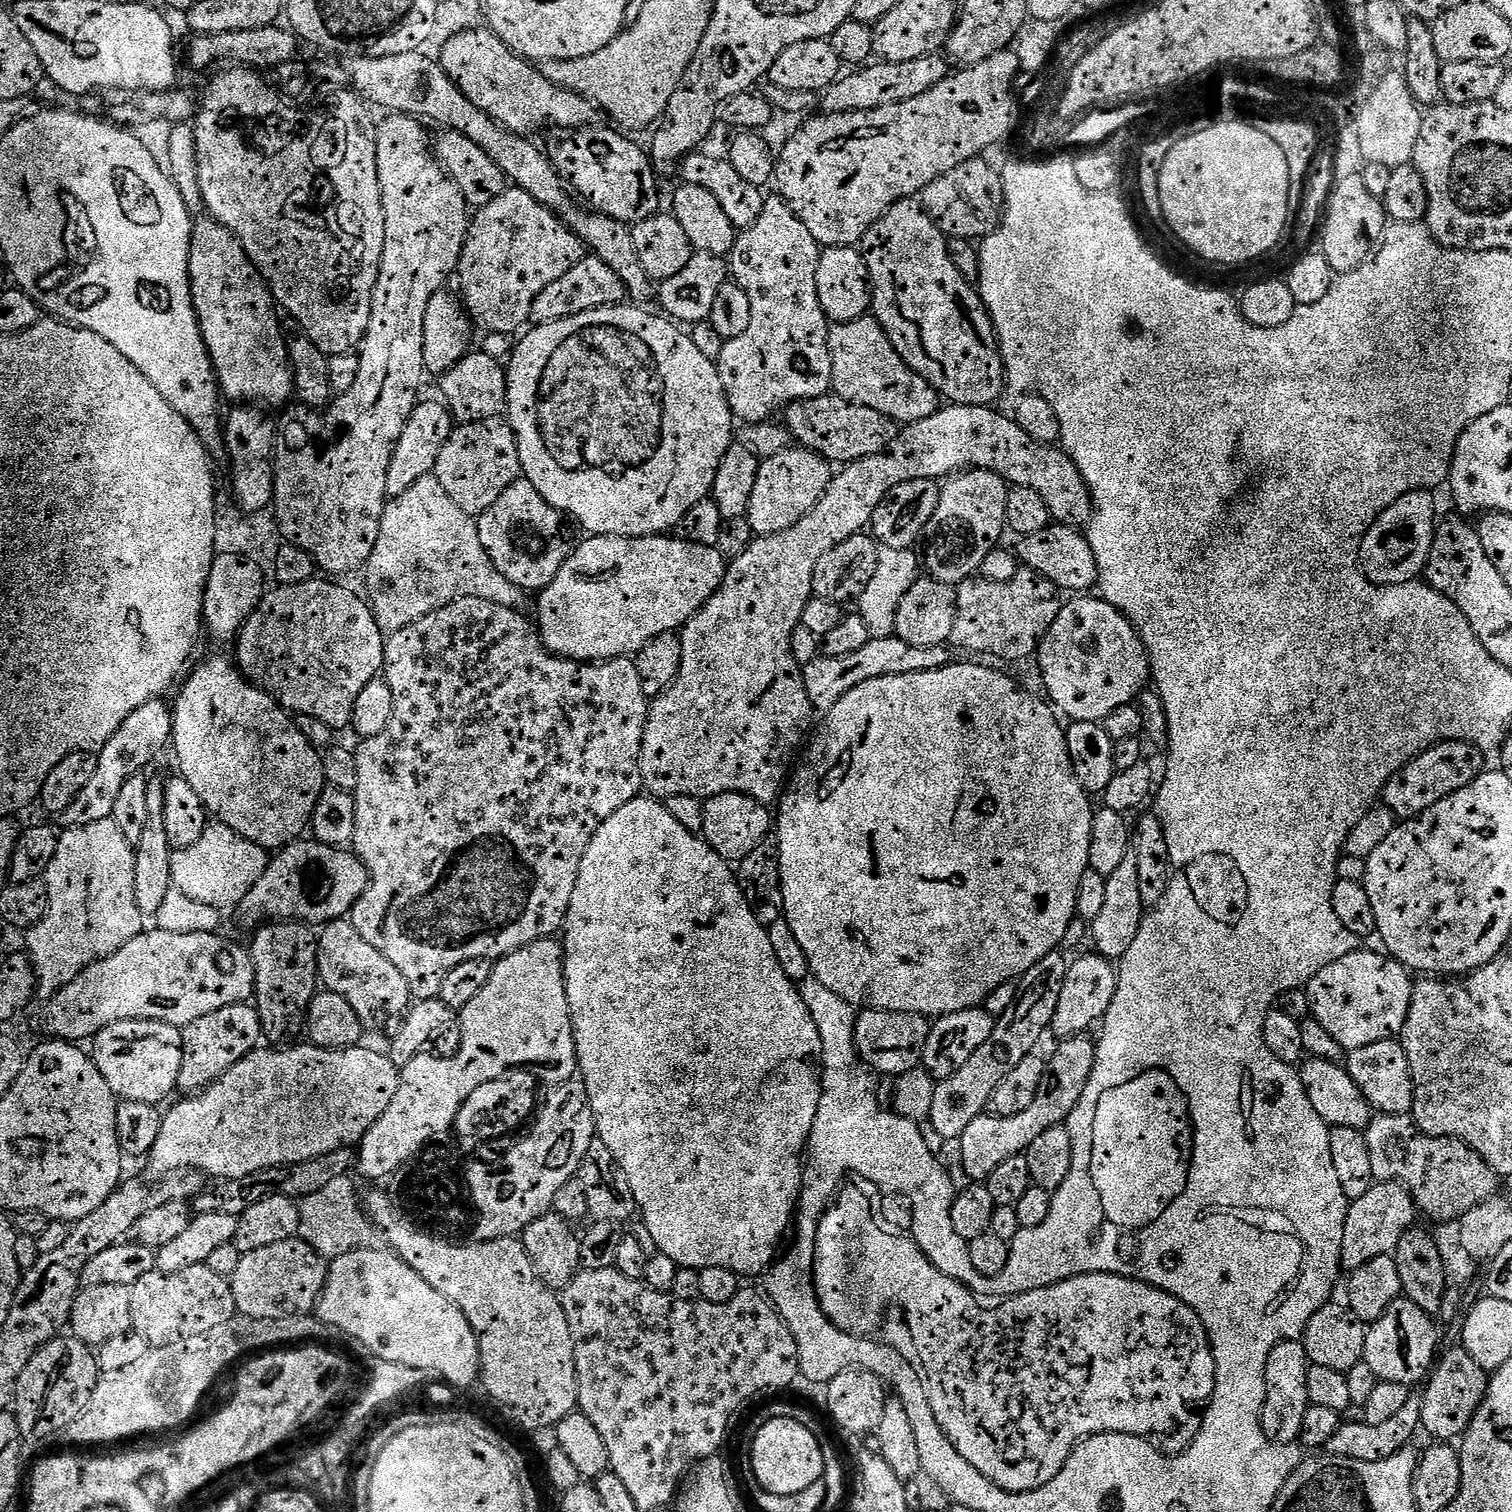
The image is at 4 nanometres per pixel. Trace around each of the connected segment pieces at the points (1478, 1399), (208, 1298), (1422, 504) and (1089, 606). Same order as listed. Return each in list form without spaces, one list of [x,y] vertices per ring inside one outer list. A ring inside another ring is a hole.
[[[1463,1346],[1450,1349],[1445,1356],[1443,1353],[1423,1385],[1420,1428],[1428,1431],[1433,1441],[1459,1441],[1484,1401],[1488,1382],[1489,1377],[1476,1365],[1474,1358],[1470,1358]]]
[[[207,1266],[187,1268],[171,1277],[165,1288],[156,1288],[145,1296],[137,1295],[132,1302],[132,1326],[144,1336],[152,1336],[156,1344],[172,1344],[172,1340],[184,1340],[184,1336],[196,1336],[196,1332],[204,1332],[207,1337],[216,1334],[219,1328],[224,1328],[237,1315],[232,1285],[227,1279],[214,1274]]]
[[[1428,490],[1411,492],[1403,496],[1399,504],[1392,505],[1390,514],[1376,518],[1360,544],[1358,568],[1365,581],[1376,586],[1395,586],[1410,583],[1425,571],[1428,551],[1438,530],[1432,496]]]
[[[1080,594],[1063,605],[1048,628],[1038,649],[1040,676],[1044,679],[1047,699],[1057,713],[1065,712],[1069,721],[1102,722],[1110,714],[1120,712],[1153,679],[1147,648],[1131,621],[1110,602],[1092,594]]]

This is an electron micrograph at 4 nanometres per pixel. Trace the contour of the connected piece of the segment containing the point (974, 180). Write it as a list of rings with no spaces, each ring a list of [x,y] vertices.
[[[984,158],[968,160],[941,176],[926,189],[923,207],[940,231],[953,241],[983,242],[988,236],[995,236],[1001,226],[1006,207],[1004,177],[999,171],[995,172],[986,161]]]

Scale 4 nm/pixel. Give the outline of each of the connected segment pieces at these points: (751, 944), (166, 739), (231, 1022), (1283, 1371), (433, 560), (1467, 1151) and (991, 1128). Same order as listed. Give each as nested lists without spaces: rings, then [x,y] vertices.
[[[637,798],[626,802],[622,810],[610,814],[606,822],[600,824],[600,829],[592,836],[590,846],[586,846],[586,854],[582,854],[580,869],[578,870],[577,881],[574,882],[574,892],[570,894],[570,904],[568,913],[564,918],[562,927],[562,947],[564,950],[564,986],[566,988],[566,998],[568,999],[568,1013],[572,1016],[572,1034],[576,1043],[576,1066],[578,1076],[583,1081],[583,1086],[588,1095],[588,1105],[593,1116],[596,1117],[596,1135],[602,1141],[609,1144],[608,1152],[617,1160],[624,1164],[627,1160],[632,1160],[629,1164],[624,1164],[620,1172],[624,1175],[624,1180],[628,1183],[627,1191],[635,1197],[635,1207],[638,1209],[638,1216],[644,1219],[644,1228],[648,1231],[648,1236],[657,1244],[658,1252],[672,1259],[681,1269],[690,1268],[695,1270],[703,1269],[723,1269],[735,1274],[742,1272],[763,1273],[777,1259],[776,1247],[780,1244],[780,1239],[784,1236],[784,1231],[793,1223],[794,1213],[797,1210],[797,1200],[800,1196],[801,1176],[804,1170],[805,1151],[808,1146],[808,1135],[812,1129],[814,1118],[818,1112],[818,1102],[820,1101],[820,1073],[818,1067],[818,1057],[820,1055],[820,1035],[818,1028],[814,1026],[814,1020],[808,1014],[808,1008],[804,1005],[804,1000],[800,996],[799,987],[784,973],[778,958],[774,954],[772,937],[769,929],[758,922],[758,918],[752,913],[752,907],[746,902],[744,891],[740,888],[740,881],[737,873],[730,869],[729,861],[721,858],[716,851],[708,845],[708,841],[696,836],[684,824],[679,824],[666,809],[663,808],[661,801],[656,798]]]
[[[157,698],[146,702],[146,706],[138,706],[126,722],[122,722],[120,729],[106,742],[106,746],[100,749],[95,757],[96,769],[92,772],[92,777],[84,784],[84,789],[77,791],[74,801],[65,809],[62,816],[69,829],[84,827],[90,823],[101,822],[103,819],[111,817],[114,810],[114,802],[118,802],[118,793],[122,791],[122,786],[126,786],[124,776],[128,777],[128,772],[133,772],[135,776],[141,775],[145,771],[144,767],[159,754],[165,747],[169,747],[172,738],[172,715],[173,709],[164,705],[163,699]]]
[[[251,1003],[231,1004],[182,1029],[184,1053],[180,1056],[180,1073],[176,1080],[184,1094],[199,1094],[221,1080],[234,1065],[253,1052],[262,1040],[260,1016]]]
[[[1281,1340],[1274,1350],[1270,1350],[1264,1375],[1264,1407],[1260,1410],[1260,1425],[1272,1444],[1292,1446],[1301,1439],[1304,1420],[1310,1415],[1308,1368],[1310,1361],[1300,1340]]]
[[[435,475],[424,476],[414,482],[405,493],[391,497],[384,505],[384,513],[382,514],[382,522],[378,530],[378,540],[374,546],[372,553],[368,558],[366,565],[366,573],[368,572],[368,596],[367,603],[370,605],[372,617],[376,619],[376,625],[384,634],[400,634],[419,623],[420,620],[426,618],[432,612],[436,612],[440,608],[446,608],[462,600],[484,600],[486,603],[497,604],[503,608],[519,609],[519,604],[526,599],[526,593],[523,588],[514,586],[506,578],[502,578],[502,574],[498,574],[498,570],[492,567],[490,558],[486,554],[486,550],[482,546],[482,538],[476,529],[477,521],[473,517],[468,516],[458,506],[454,506],[454,502],[448,497],[446,492],[442,490],[442,486],[435,478]]]
[[[1379,1115],[1373,1119],[1364,1132],[1364,1141],[1370,1150],[1370,1170],[1377,1184],[1397,1184],[1410,1197],[1415,1211],[1432,1220],[1459,1221],[1470,1210],[1474,1210],[1485,1200],[1495,1197],[1498,1177],[1488,1163],[1477,1152],[1461,1144],[1459,1140],[1449,1140],[1443,1136],[1421,1134],[1408,1116]]]
[[[1091,1035],[1070,1036],[1059,1041],[1056,1053],[1046,1064],[1046,1079],[1038,1090],[1034,1102],[1022,1114],[997,1119],[995,1115],[983,1114],[967,1126],[958,1141],[960,1164],[972,1182],[986,1182],[1006,1158],[1027,1153],[1028,1147],[1044,1132],[1063,1125],[1068,1115],[1078,1106],[1090,1074],[1096,1065],[1097,1041]]]

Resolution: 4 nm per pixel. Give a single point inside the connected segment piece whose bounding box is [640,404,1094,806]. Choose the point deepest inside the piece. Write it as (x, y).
(738, 710)

